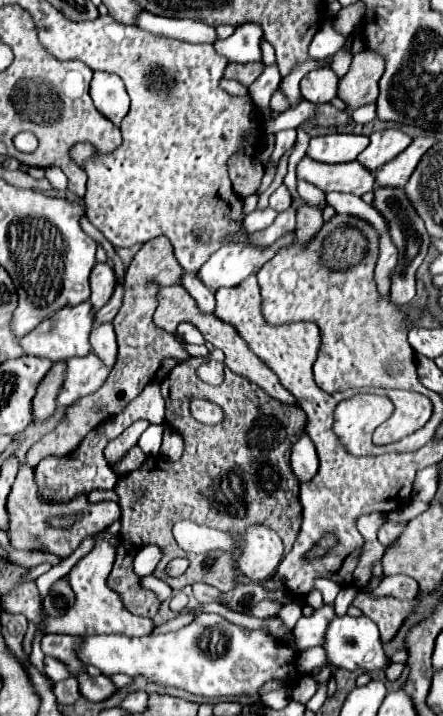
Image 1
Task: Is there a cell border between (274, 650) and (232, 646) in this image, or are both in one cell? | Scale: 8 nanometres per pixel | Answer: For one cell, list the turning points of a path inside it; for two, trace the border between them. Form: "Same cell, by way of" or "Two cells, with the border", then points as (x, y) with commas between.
Same cell, by way of (253, 653)

